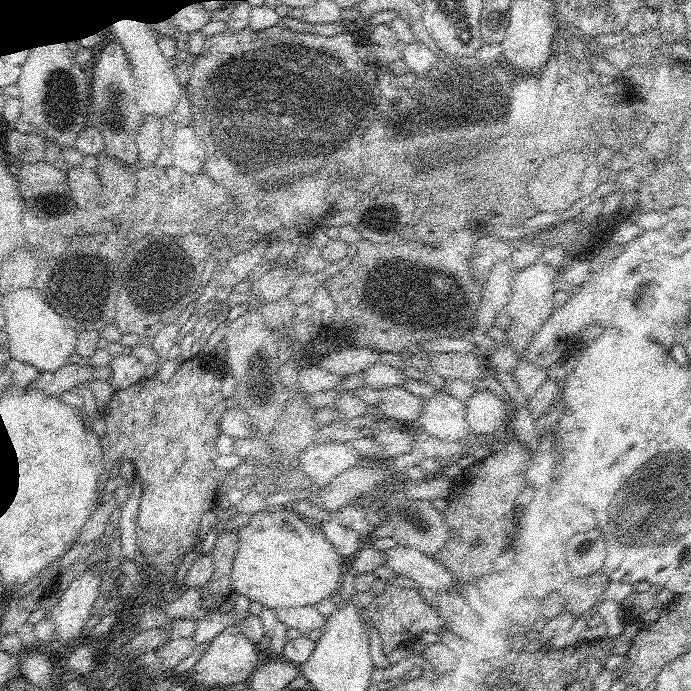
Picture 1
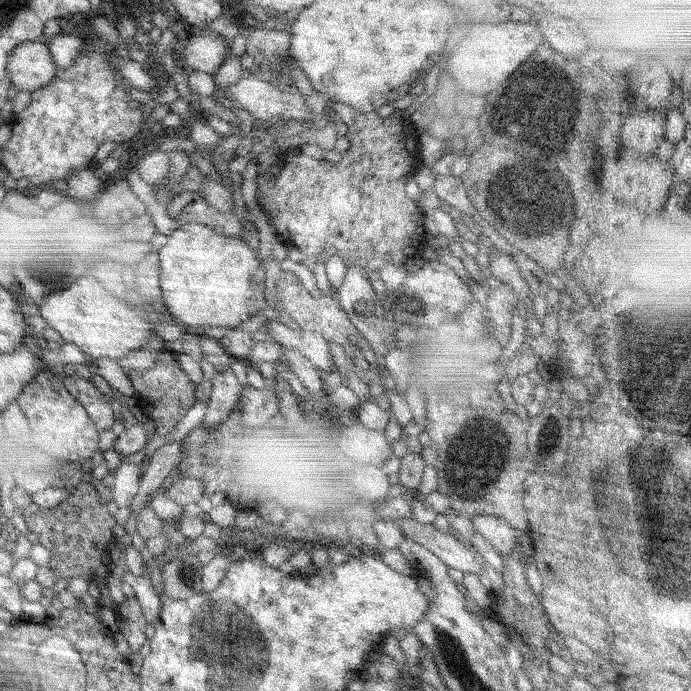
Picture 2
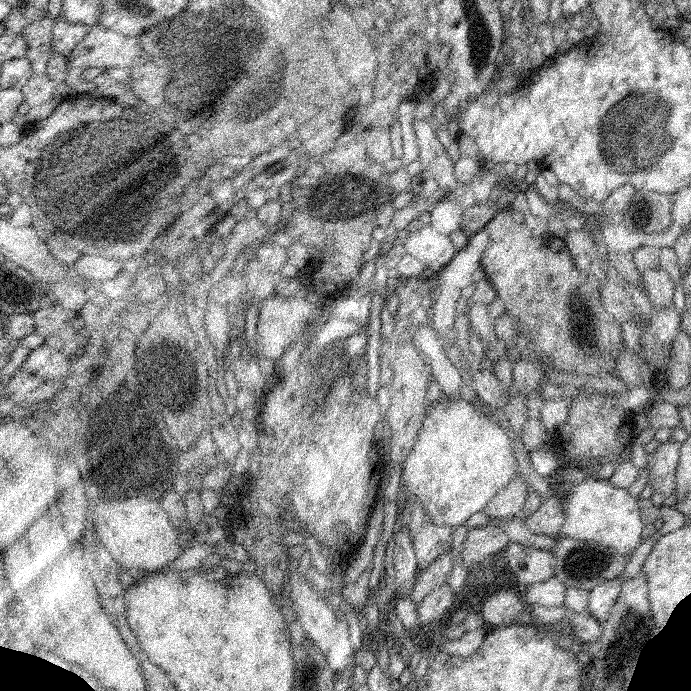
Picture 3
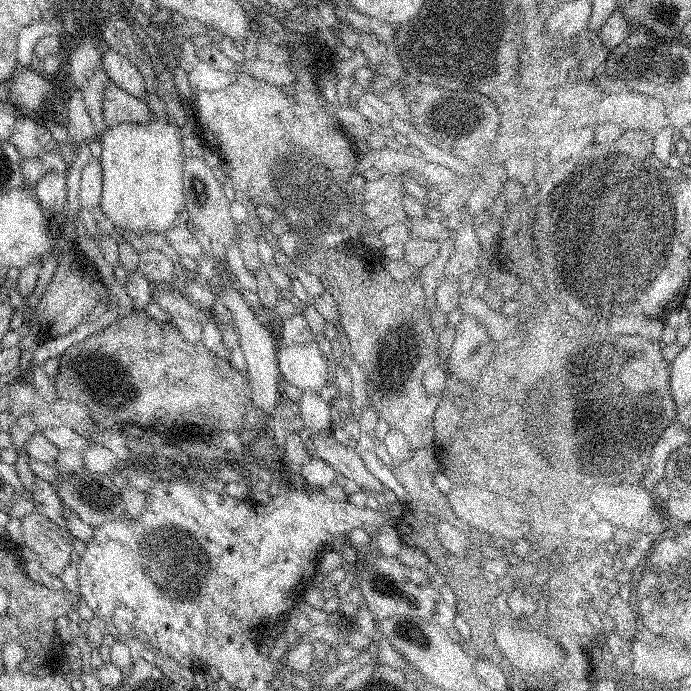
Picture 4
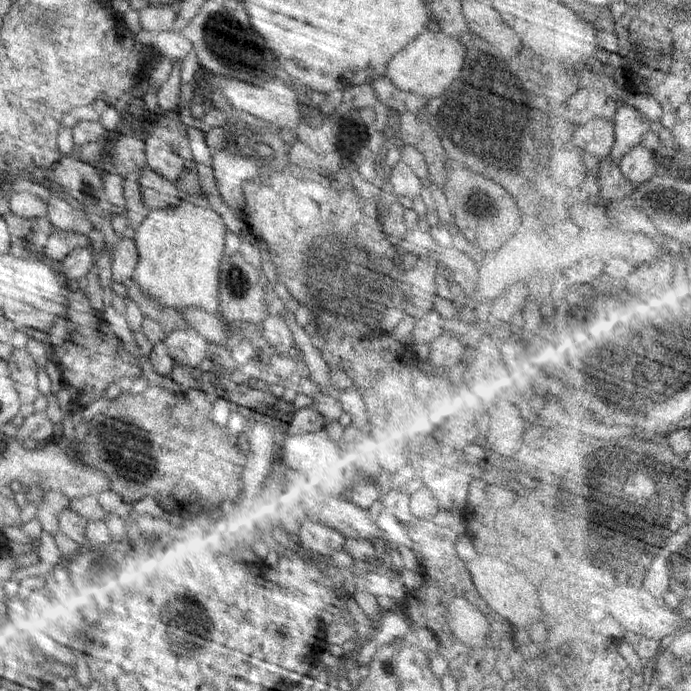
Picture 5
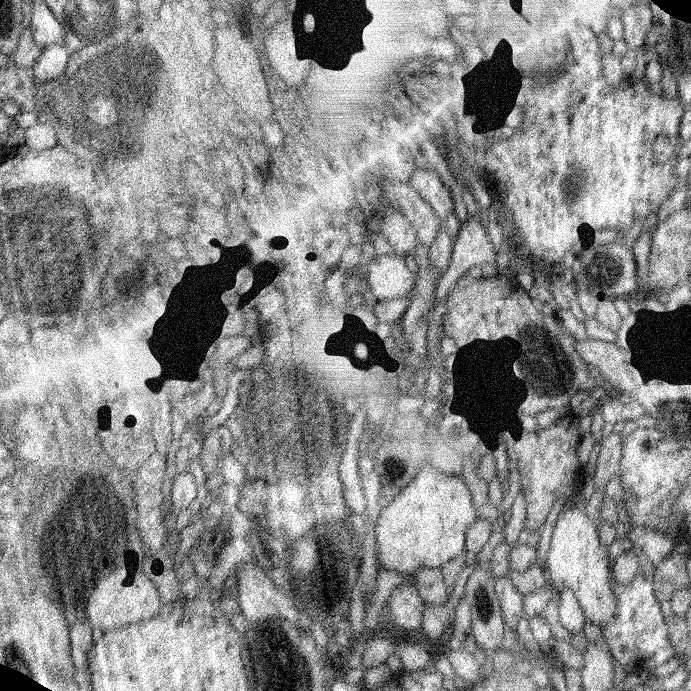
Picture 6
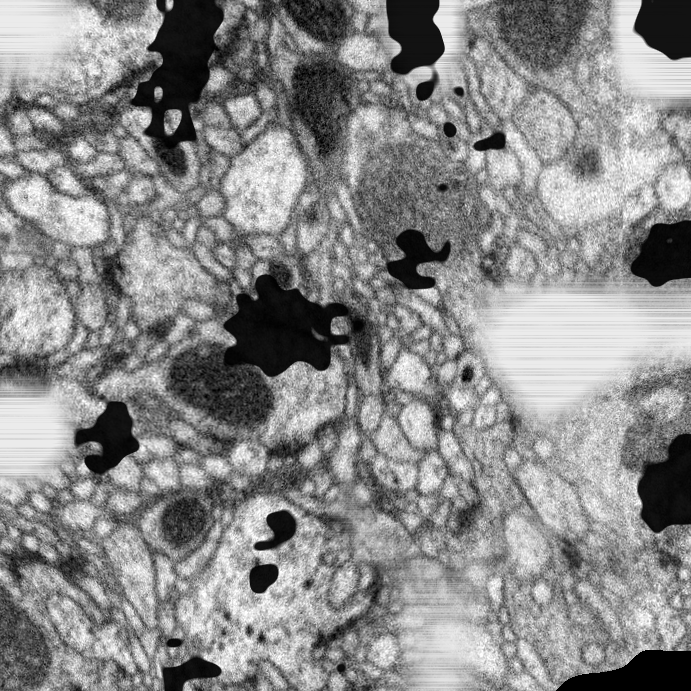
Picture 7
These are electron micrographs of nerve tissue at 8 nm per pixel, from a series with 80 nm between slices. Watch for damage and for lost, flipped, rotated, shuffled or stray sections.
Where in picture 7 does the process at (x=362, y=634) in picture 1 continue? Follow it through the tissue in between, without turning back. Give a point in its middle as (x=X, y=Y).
(x=78, y=220)

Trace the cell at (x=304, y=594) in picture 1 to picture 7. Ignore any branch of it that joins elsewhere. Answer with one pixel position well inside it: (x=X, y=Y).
(x=268, y=174)

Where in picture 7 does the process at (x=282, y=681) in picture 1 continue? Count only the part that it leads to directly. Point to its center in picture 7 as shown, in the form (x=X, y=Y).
(x=138, y=162)

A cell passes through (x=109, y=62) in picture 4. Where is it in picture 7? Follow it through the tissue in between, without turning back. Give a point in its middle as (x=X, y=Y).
(x=243, y=110)

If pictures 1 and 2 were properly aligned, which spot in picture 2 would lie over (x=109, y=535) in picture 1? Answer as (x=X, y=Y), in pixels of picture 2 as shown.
(x=295, y=121)

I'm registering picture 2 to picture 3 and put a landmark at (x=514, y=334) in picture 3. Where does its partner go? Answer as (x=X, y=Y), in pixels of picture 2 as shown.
(x=252, y=405)

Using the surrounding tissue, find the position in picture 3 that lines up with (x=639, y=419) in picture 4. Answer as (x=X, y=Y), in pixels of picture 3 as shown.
(x=185, y=39)

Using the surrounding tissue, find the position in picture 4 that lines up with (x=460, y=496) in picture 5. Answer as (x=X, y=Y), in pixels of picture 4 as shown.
(x=426, y=432)

